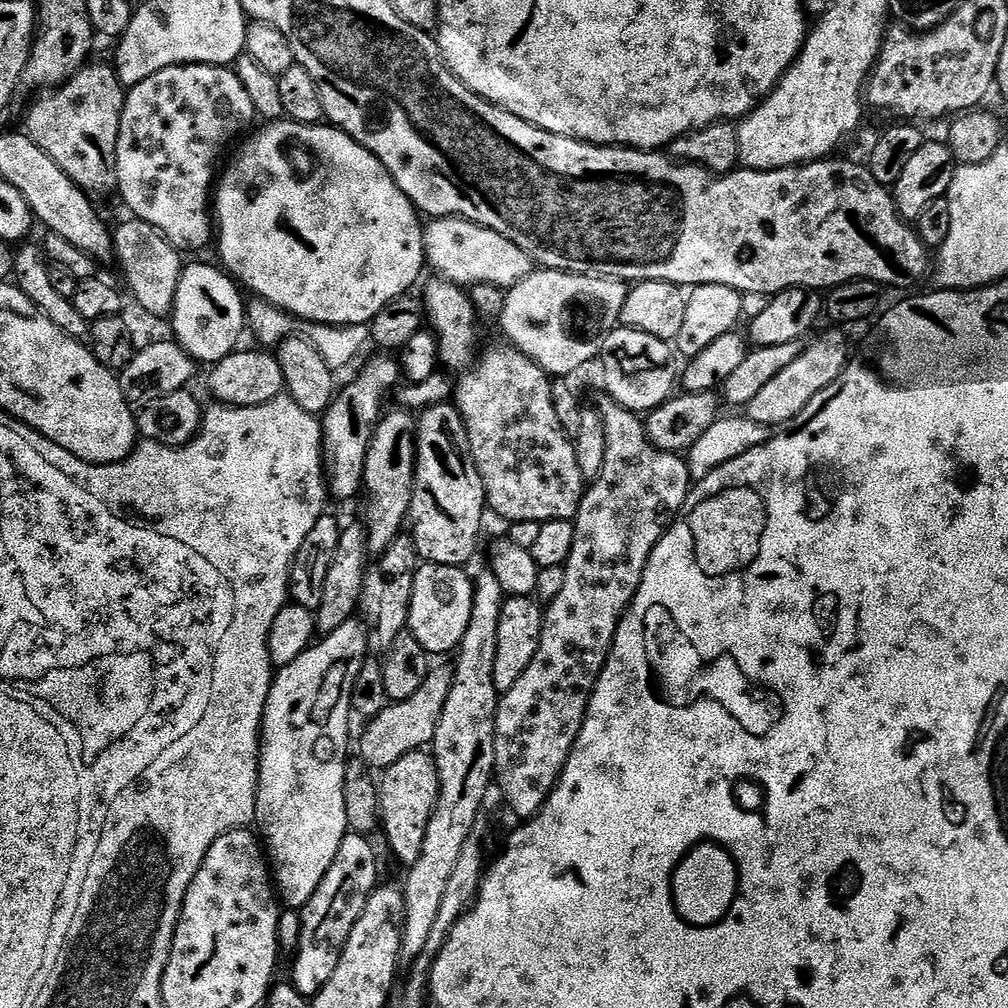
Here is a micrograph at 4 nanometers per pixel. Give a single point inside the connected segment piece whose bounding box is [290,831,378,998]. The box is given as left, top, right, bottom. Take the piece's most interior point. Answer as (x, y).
(325, 922)

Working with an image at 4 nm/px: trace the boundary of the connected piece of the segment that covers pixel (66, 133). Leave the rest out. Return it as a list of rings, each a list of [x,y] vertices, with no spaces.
[[[89,62],[73,74],[65,84],[45,91],[44,96],[28,112],[26,134],[46,153],[78,187],[87,192],[89,197],[108,196],[117,191],[118,175],[118,134],[125,123],[122,118],[126,89],[116,77],[115,67]]]

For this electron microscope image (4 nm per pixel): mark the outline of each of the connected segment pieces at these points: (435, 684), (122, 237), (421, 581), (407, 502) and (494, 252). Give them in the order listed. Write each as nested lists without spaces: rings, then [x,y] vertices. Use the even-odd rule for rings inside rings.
[[[444,668],[429,671],[414,694],[405,700],[389,703],[380,713],[367,721],[363,734],[358,741],[359,759],[372,770],[383,770],[394,762],[398,762],[406,754],[427,749],[431,745],[434,734],[438,730],[438,722],[442,718],[442,710],[446,706],[446,698],[450,694],[453,673]]]
[[[128,218],[125,224],[114,228],[112,246],[114,261],[120,267],[133,298],[140,303],[141,310],[152,316],[171,317],[182,271],[178,249],[157,228],[135,218]]]
[[[421,563],[416,569],[414,590],[408,603],[407,631],[411,632],[429,654],[436,652],[455,653],[459,649],[466,626],[470,624],[474,580],[464,573],[463,567],[445,564]]]
[[[395,410],[376,425],[366,454],[363,491],[368,492],[368,550],[383,554],[405,527],[412,506],[412,485],[416,483],[416,430],[418,420],[411,411]]]
[[[436,218],[424,230],[424,255],[429,269],[436,271],[435,275],[441,280],[448,280],[451,284],[469,286],[468,284],[493,284],[496,288],[507,290],[522,282],[534,271],[534,261],[510,238],[502,238],[494,230],[484,228],[481,224],[472,224],[469,220],[459,218]]]

